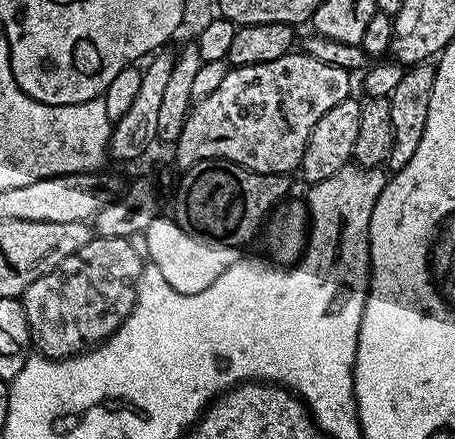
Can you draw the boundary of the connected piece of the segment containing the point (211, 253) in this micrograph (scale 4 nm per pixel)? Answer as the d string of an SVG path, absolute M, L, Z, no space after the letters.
M159 217L151 221L151 225L147 225L145 230L143 242L148 262L156 265L159 273L163 273L163 281L167 281L167 285L171 285L171 289L179 293L199 293L207 289L207 285L211 285L211 281L215 281L219 273L223 273L239 258L238 252L226 243L214 243L188 235L172 217Z

